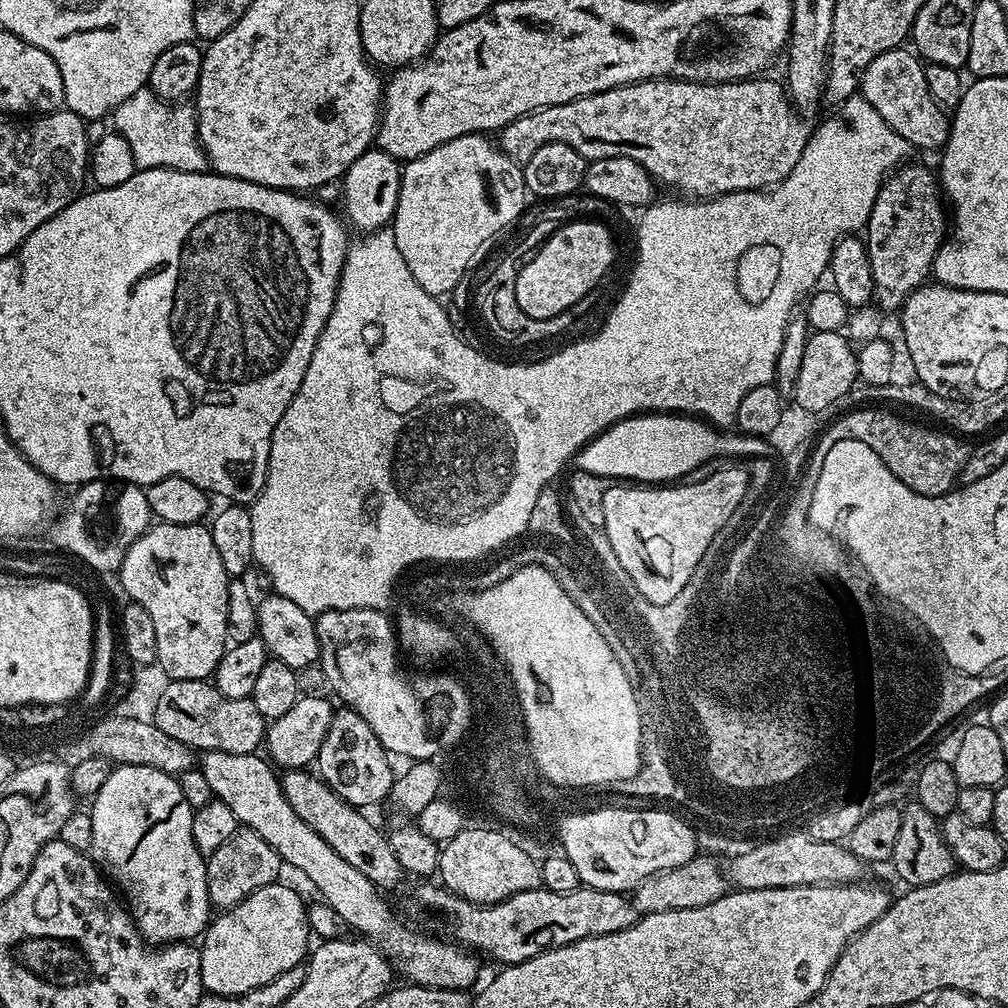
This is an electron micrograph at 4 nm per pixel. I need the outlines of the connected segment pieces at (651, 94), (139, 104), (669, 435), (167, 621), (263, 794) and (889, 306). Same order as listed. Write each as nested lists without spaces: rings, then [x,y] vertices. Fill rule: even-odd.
[[[667,78],[663,80],[639,80],[636,84],[623,84],[621,88],[595,92],[577,100],[562,102],[558,106],[546,106],[538,109],[537,112],[527,112],[524,116],[519,116],[514,122],[507,124],[505,128],[500,129],[498,143],[504,154],[521,166],[533,156],[534,150],[538,150],[550,142],[562,142],[566,146],[578,150],[578,154],[582,154],[589,161],[597,160],[598,158],[614,158],[615,156],[634,158],[634,162],[644,165],[644,168],[652,175],[657,185],[673,184],[678,191],[685,192],[688,195],[685,197],[688,198],[711,198],[713,196],[725,196],[731,192],[767,190],[782,183],[790,174],[790,170],[794,170],[794,166],[798,166],[798,158],[802,158],[802,150],[806,150],[808,145],[810,124],[807,124],[804,120],[799,120],[799,118],[804,118],[798,115],[797,109],[794,107],[783,83],[775,84],[772,80],[764,79],[768,78],[735,80],[729,84],[699,84],[689,80],[670,80]]]
[[[151,90],[135,92],[126,102],[122,102],[111,113],[115,131],[120,133],[126,142],[130,142],[130,150],[134,150],[136,162],[140,168],[173,168],[183,172],[203,172],[206,168],[204,149],[200,147],[200,138],[196,134],[196,110],[188,102],[169,102],[155,96]]]
[[[637,414],[628,417],[627,420],[622,420],[618,424],[613,424],[610,428],[605,428],[595,440],[589,440],[574,457],[574,464],[581,472],[589,472],[590,474],[598,474],[605,478],[613,478],[612,476],[625,476],[625,481],[628,482],[656,482],[652,480],[668,480],[664,482],[676,482],[680,476],[686,474],[688,471],[694,470],[695,467],[702,466],[708,460],[714,459],[716,456],[728,456],[731,454],[736,456],[748,456],[747,458],[764,458],[769,455],[770,445],[767,439],[759,436],[745,436],[743,434],[735,434],[736,436],[728,436],[732,434],[725,434],[723,431],[717,430],[713,425],[699,419],[693,418],[687,414]]]
[[[153,523],[147,532],[143,534],[126,550],[126,558],[122,562],[118,573],[120,584],[124,587],[124,592],[128,595],[127,599],[138,606],[146,606],[146,614],[150,614],[150,622],[154,622],[154,631],[158,637],[158,658],[156,663],[160,664],[165,670],[170,680],[208,680],[213,675],[222,658],[225,647],[228,644],[228,635],[226,634],[226,606],[228,605],[228,582],[229,577],[226,574],[226,566],[222,566],[222,558],[218,555],[218,550],[214,547],[214,538],[212,537],[211,527],[203,523],[187,524],[178,526],[177,524]]]
[[[206,752],[199,757],[198,767],[202,774],[206,774],[206,782],[210,785],[213,797],[226,802],[226,806],[234,810],[237,825],[254,830],[254,834],[266,838],[281,861],[287,867],[289,864],[297,868],[320,891],[319,899],[338,910],[353,933],[379,945],[389,961],[394,962],[395,971],[399,975],[401,972],[407,983],[446,990],[471,989],[471,984],[480,972],[481,961],[477,953],[425,934],[415,927],[412,929],[400,924],[391,906],[380,897],[383,896],[381,889],[372,884],[366,874],[354,870],[346,858],[338,858],[332,847],[312,827],[302,822],[298,814],[294,814],[294,806],[286,802],[284,786],[277,769],[263,755],[256,752]]]
[[[905,163],[894,172],[889,172],[884,185],[878,190],[878,198],[874,198],[874,210],[870,210],[870,218],[866,225],[866,243],[870,270],[872,271],[872,287],[874,300],[884,312],[895,313],[903,308],[904,300],[912,289],[919,288],[929,279],[932,263],[940,243],[944,241],[950,228],[950,220],[946,215],[946,201],[940,190],[940,182],[935,171],[923,168],[920,164]]]

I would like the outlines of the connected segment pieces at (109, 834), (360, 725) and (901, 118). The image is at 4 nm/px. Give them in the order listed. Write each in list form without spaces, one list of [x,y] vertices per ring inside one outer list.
[[[121,764],[109,771],[106,782],[102,782],[96,795],[91,797],[90,804],[90,823],[94,830],[91,859],[96,861],[101,873],[119,889],[122,896],[124,891],[126,907],[141,936],[152,946],[195,941],[195,936],[197,939],[210,923],[206,858],[198,846],[194,846],[194,809],[190,802],[186,802],[179,779],[156,770],[154,766]]]
[[[347,706],[341,709],[341,712],[340,709],[333,711],[330,730],[320,747],[318,775],[347,804],[368,810],[371,804],[380,804],[383,800],[385,803],[389,799],[394,779],[393,761],[366,721]]]
[[[907,47],[891,48],[874,58],[866,68],[859,89],[864,100],[874,106],[887,125],[915,149],[938,150],[948,140],[949,117],[929,93],[924,64]]]

